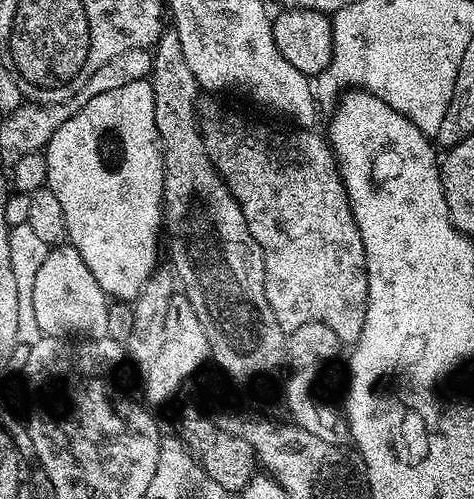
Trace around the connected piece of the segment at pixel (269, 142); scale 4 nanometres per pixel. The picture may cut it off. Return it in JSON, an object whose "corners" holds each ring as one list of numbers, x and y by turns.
{"corners":[[204,95,199,98,197,115,200,122,200,133,205,141,206,151,213,161,214,167,220,173,220,177,225,181,226,187,229,188,230,194,237,200,238,206,242,209,242,215,245,216,246,224,254,239,258,241,258,246,262,249,262,255,265,261,265,293,266,299,269,300,271,310,278,319,278,324,284,329,286,334,293,333,302,323,317,321,326,323,334,335,342,343,359,342,362,335,362,327,366,319,368,310,368,268,364,258,364,248,362,247,362,235,358,231,358,223,352,214,352,208,346,195,344,180,340,178,340,170,336,164,336,156,332,151,332,146,328,144,323,136,320,137,308,127,291,127,292,129,275,129,272,125,263,125,260,121,251,121,248,117,243,117,240,113,235,113,232,109,227,109,220,101,215,101,215,96]]}

